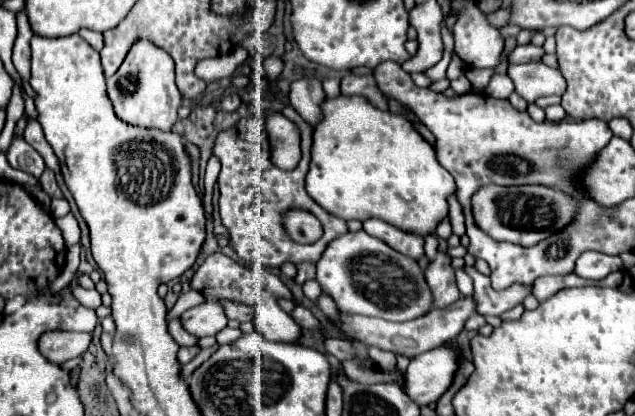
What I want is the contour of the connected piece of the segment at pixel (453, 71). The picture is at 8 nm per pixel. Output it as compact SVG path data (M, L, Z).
M453 53L452 60L447 69L447 78L452 81L459 78L462 75L465 75L468 67L462 60L457 56L456 53Z

